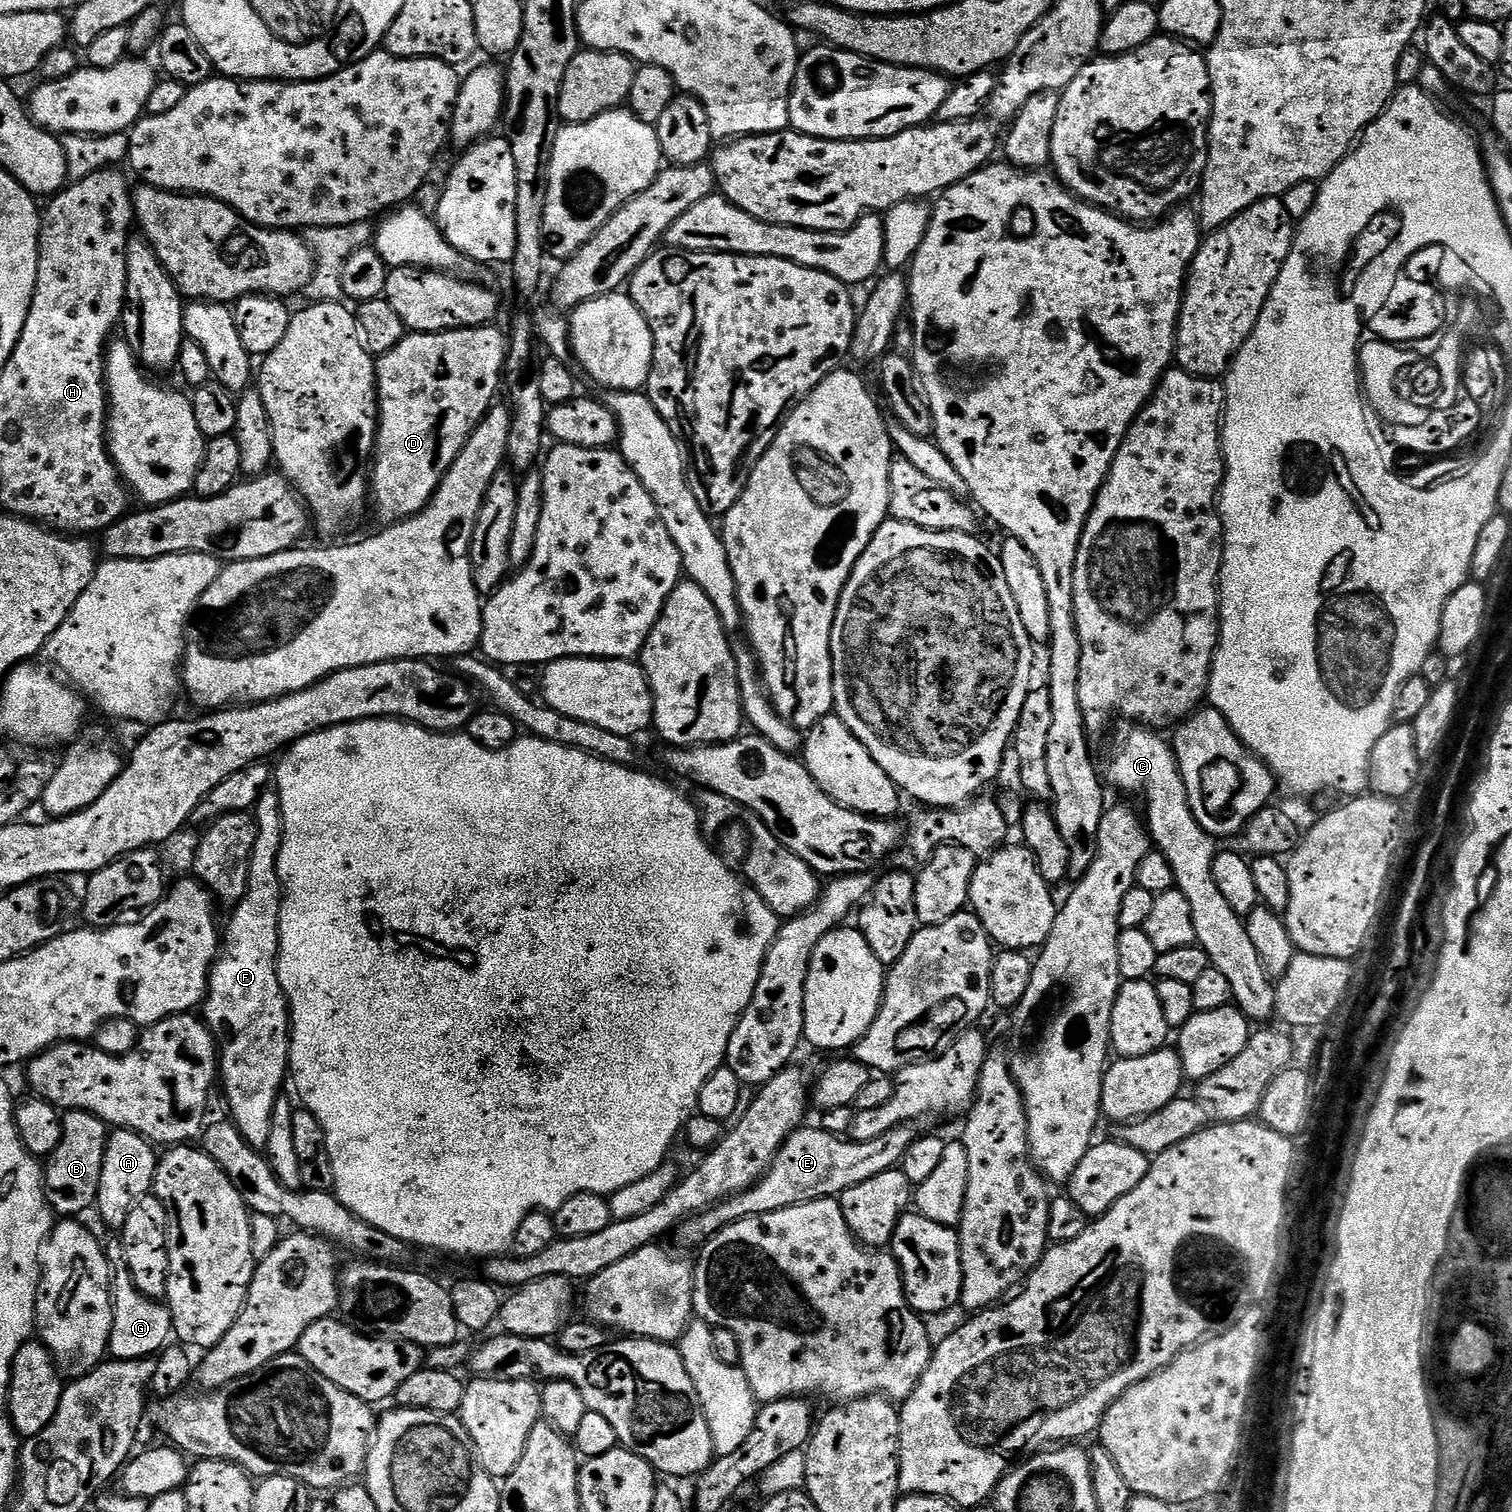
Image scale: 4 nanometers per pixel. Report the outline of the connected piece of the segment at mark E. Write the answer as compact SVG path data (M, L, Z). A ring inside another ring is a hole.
M899 1124L894 1130L886 1130L882 1138L870 1138L870 1142L831 1136L820 1126L808 1127L801 1126L790 1134L790 1138L778 1150L772 1167L758 1183L739 1196L723 1200L707 1212L701 1212L691 1220L684 1221L674 1233L675 1239L680 1239L684 1244L700 1246L709 1236L716 1235L726 1226L747 1216L839 1197L840 1193L850 1190L850 1186L858 1186L858 1182L866 1182L866 1178L875 1178L877 1174L897 1167L914 1139L914 1132L911 1132L913 1129L907 1124Z

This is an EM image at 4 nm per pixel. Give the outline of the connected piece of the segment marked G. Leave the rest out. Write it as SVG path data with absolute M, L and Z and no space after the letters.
M123 1262L112 1270L112 1329L108 1356L114 1360L147 1360L169 1347L173 1339L172 1313L161 1301L151 1300L130 1278L130 1270Z

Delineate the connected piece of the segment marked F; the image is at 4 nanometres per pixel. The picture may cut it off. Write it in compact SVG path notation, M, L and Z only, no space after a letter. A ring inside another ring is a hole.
M269 790L261 794L260 801L256 803L254 809L254 819L256 821L256 837L254 838L254 850L250 854L250 878L246 886L246 894L242 894L240 901L231 909L232 917L228 920L228 928L226 924L226 939L223 941L222 951L219 953L216 963L212 966L211 976L208 977L208 994L202 1004L202 1009L204 1008L202 1019L216 1038L218 1076L222 1084L224 1080L224 1096L228 1099L229 1110L232 1111L232 1116L230 1116L231 1123L235 1124L237 1130L242 1134L242 1138L246 1138L246 1142L250 1142L252 1148L264 1150L267 1149L268 1143L270 1142L270 1122L274 1114L274 1106L282 1096L280 1087L286 1084L290 1076L288 1066L290 1013L288 1010L288 1000L284 997L284 991L280 985L278 970L276 969L276 960L280 957L280 911L282 910L282 902L284 901L284 883L280 881L280 871L278 870L278 858L280 857L282 842L284 841L284 815L280 812L280 797L275 791Z

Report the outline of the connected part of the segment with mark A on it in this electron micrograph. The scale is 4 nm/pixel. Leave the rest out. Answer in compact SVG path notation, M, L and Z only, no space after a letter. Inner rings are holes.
M129 1128L109 1131L106 1154L102 1158L102 1182L98 1182L94 1205L95 1211L100 1211L100 1220L106 1227L113 1230L123 1228L132 1207L153 1191L157 1163L158 1152L152 1141L131 1132Z

